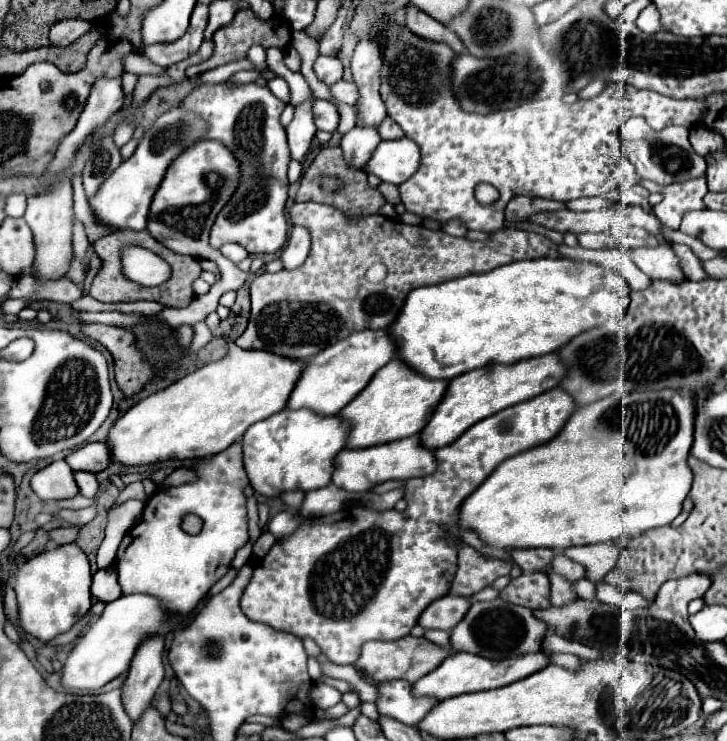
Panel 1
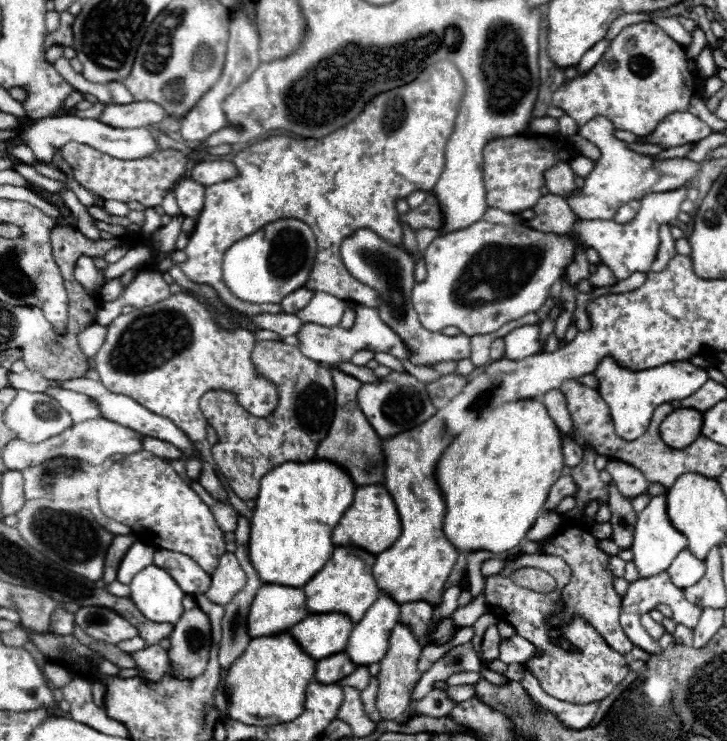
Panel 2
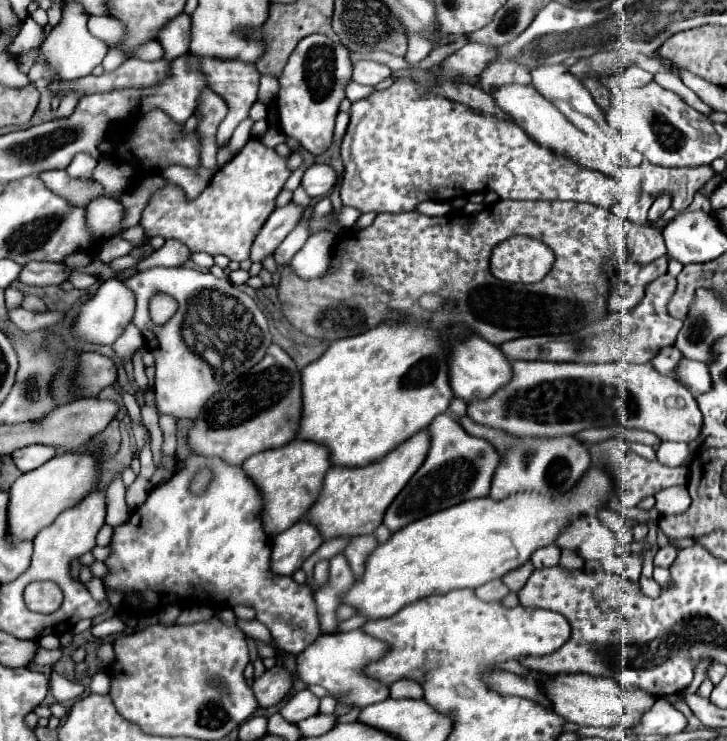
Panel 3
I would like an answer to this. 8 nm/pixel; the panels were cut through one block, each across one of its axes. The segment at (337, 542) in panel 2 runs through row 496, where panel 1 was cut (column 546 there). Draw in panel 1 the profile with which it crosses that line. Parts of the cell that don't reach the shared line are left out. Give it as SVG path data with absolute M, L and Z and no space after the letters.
M558 352L528 358L528 360L516 362L516 364L498 364L498 366L490 364L480 370L460 374L454 380L450 380L444 400L438 404L430 422L420 432L420 438L432 450L436 450L440 446L448 446L454 440L458 440L458 436L462 436L470 426L480 422L482 418L488 418L504 408L510 408L510 406L530 400L542 392L548 392L548 390L560 386L562 378L564 378L564 364L560 364Z

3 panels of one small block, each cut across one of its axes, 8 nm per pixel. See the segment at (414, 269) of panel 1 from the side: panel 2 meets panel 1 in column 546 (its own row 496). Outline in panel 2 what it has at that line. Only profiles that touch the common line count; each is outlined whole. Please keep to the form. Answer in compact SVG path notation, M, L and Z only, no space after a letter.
M268 340L256 342L252 350L252 364L258 374L276 384L278 406L270 416L256 418L244 412L236 396L226 390L210 390L200 398L202 414L218 432L218 444L212 446L212 456L230 488L242 500L256 498L262 476L282 462L312 460L320 440L328 434L336 406L332 372L322 364L308 360L296 346Z

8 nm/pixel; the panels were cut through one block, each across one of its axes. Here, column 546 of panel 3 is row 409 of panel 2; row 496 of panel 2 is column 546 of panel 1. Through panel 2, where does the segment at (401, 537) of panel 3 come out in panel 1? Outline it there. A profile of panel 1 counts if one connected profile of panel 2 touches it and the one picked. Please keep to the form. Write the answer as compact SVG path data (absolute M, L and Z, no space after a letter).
M660 390L660 392L632 392L626 396L606 396L598 402L592 402L588 406L580 406L570 420L566 422L564 430L550 442L530 448L522 454L516 454L512 458L506 458L486 480L484 484L472 492L466 502L460 506L458 512L458 522L462 526L470 526L474 532L478 532L488 544L498 546L498 548L554 548L554 550L564 550L570 546L584 546L584 544L600 544L600 542L612 542L618 538L636 538L642 532L656 528L656 526L666 526L670 524L682 510L682 502L688 496L692 488L692 470L688 466L688 456L690 448L694 442L694 418L696 418L696 402L698 394L686 394L686 392L672 392L672 390Z

